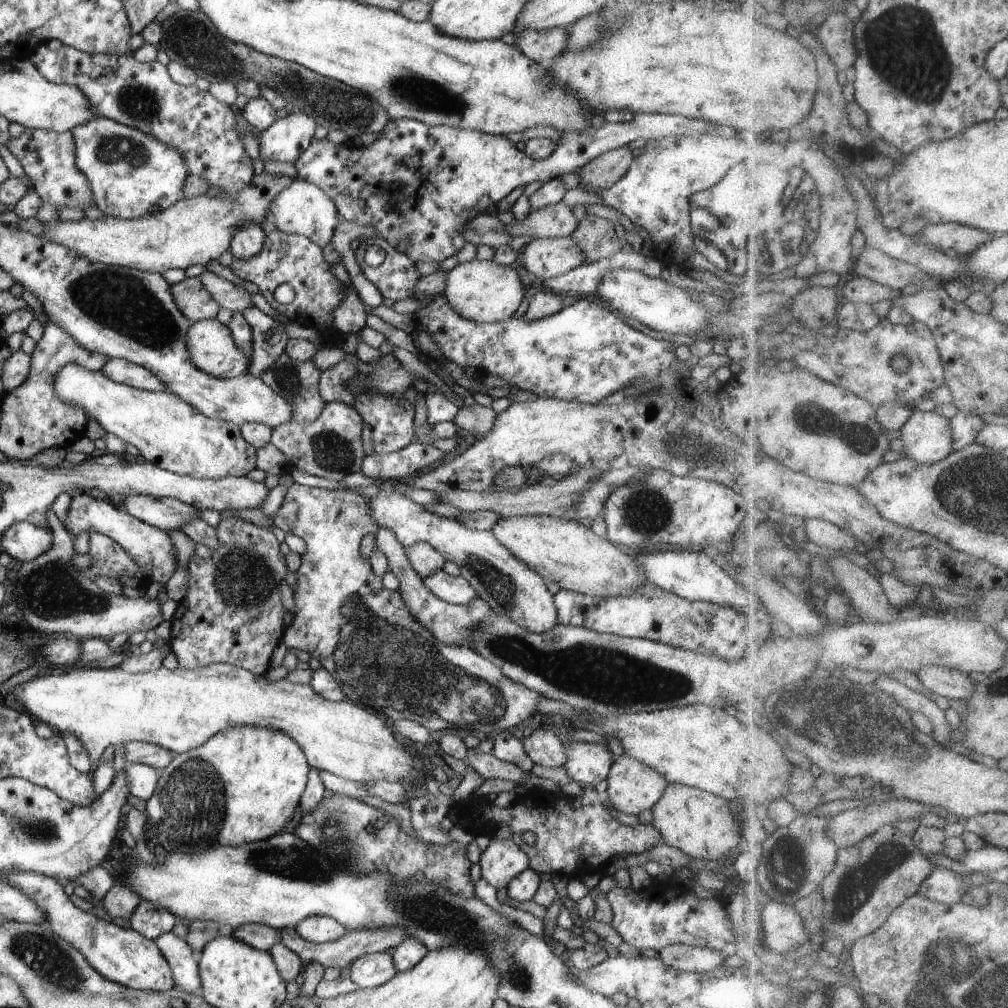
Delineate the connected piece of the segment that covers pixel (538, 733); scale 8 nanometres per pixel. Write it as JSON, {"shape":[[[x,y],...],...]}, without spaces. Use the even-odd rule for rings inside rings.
{"shape":[[[533,729],[530,736],[522,737],[526,754],[534,764],[544,767],[562,767],[566,762],[563,743],[553,730]]]}

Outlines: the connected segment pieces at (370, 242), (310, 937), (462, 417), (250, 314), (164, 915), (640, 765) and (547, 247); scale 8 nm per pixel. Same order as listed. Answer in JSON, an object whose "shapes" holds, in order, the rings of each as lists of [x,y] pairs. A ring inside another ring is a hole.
{"shapes":[[[[382,237],[362,238],[355,250],[355,259],[364,278],[375,284],[383,298],[394,301],[414,298],[416,282],[422,278],[420,272],[411,258],[392,248]],[[370,246],[380,246],[384,250],[384,262],[376,268],[364,262],[364,253]]],[[[308,916],[296,924],[295,931],[304,940],[317,945],[334,942],[346,934],[344,927],[328,916]]],[[[478,403],[472,406],[460,407],[460,410],[453,418],[453,423],[462,430],[468,430],[474,436],[488,436],[488,432],[492,432],[492,428],[496,426],[496,416],[498,414],[492,407],[485,407]]],[[[256,305],[241,313],[250,325],[252,333],[252,360],[247,373],[262,379],[266,370],[270,370],[272,364],[277,362],[278,356],[284,354],[289,341],[288,330],[284,324],[264,314]]],[[[141,900],[138,908],[130,917],[130,926],[140,936],[154,940],[162,934],[172,931],[172,928],[180,921],[166,908],[160,908],[160,904],[152,904]]],[[[622,753],[615,757],[610,765],[608,776],[606,777],[607,800],[609,807],[614,807],[624,814],[640,814],[644,810],[650,810],[657,800],[664,794],[664,788],[668,786],[668,781],[659,772],[650,768],[648,764]]],[[[572,237],[534,239],[522,252],[522,264],[541,279],[554,278],[586,264],[586,256]]]]}

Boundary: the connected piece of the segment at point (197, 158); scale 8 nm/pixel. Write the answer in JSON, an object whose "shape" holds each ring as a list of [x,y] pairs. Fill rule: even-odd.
{"shape":[[[42,44],[32,52],[28,61],[48,82],[80,88],[84,96],[88,96],[98,117],[112,119],[146,134],[152,134],[168,146],[176,148],[184,158],[184,164],[188,166],[190,175],[202,176],[208,180],[210,186],[220,190],[219,196],[224,198],[236,196],[242,188],[246,188],[252,182],[255,175],[252,169],[254,161],[248,157],[245,144],[240,137],[241,133],[236,129],[235,111],[228,104],[216,100],[209,90],[199,89],[196,84],[190,86],[178,84],[168,74],[167,66],[159,61],[141,63],[134,60],[131,54],[88,54],[64,44],[56,50],[49,50],[46,44]]]}

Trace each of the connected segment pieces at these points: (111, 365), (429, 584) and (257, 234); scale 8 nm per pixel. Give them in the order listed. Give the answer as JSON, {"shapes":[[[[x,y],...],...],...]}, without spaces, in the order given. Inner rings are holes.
{"shapes":[[[[109,359],[101,371],[104,372],[104,376],[112,378],[112,382],[128,385],[130,388],[152,392],[166,390],[165,384],[158,380],[158,376],[124,359]]],[[[440,570],[432,576],[420,576],[424,586],[440,600],[448,604],[470,604],[472,600],[479,598],[478,592],[464,580],[464,578],[455,577]]],[[[242,224],[236,228],[236,236],[232,236],[230,252],[234,256],[233,260],[248,260],[256,254],[262,252],[266,235],[258,224]]]]}

